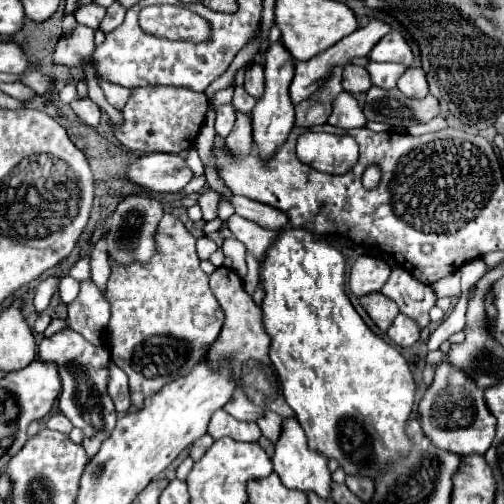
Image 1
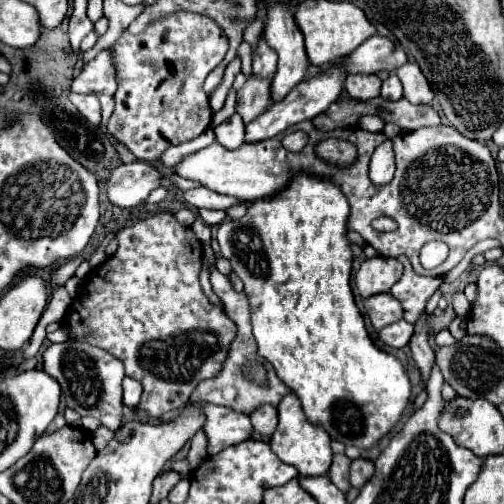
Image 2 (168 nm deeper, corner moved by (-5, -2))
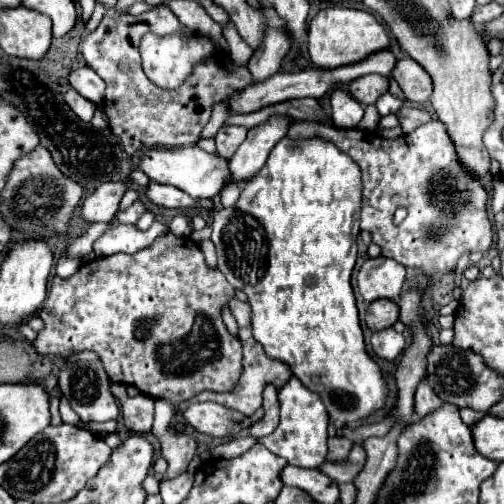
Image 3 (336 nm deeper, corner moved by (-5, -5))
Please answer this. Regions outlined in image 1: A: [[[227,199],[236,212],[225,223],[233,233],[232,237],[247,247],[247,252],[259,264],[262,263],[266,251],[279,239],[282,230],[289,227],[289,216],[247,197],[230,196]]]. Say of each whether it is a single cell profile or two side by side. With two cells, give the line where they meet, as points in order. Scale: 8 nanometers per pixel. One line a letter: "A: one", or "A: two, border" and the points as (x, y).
A: two, border (235, 214), (240, 214), (265, 228), (280, 232)

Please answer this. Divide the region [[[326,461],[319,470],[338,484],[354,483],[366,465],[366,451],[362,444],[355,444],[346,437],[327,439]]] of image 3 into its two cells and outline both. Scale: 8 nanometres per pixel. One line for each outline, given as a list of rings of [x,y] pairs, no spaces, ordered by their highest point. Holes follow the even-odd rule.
[[[335,436],[327,439],[328,452],[326,461],[331,463],[341,463],[346,460],[355,446],[353,441],[346,437]]]
[[[355,444],[346,460],[341,461],[341,463],[325,461],[319,470],[338,484],[354,483],[358,473],[362,472],[362,468],[365,467],[366,460],[366,451],[364,451],[362,444]]]

